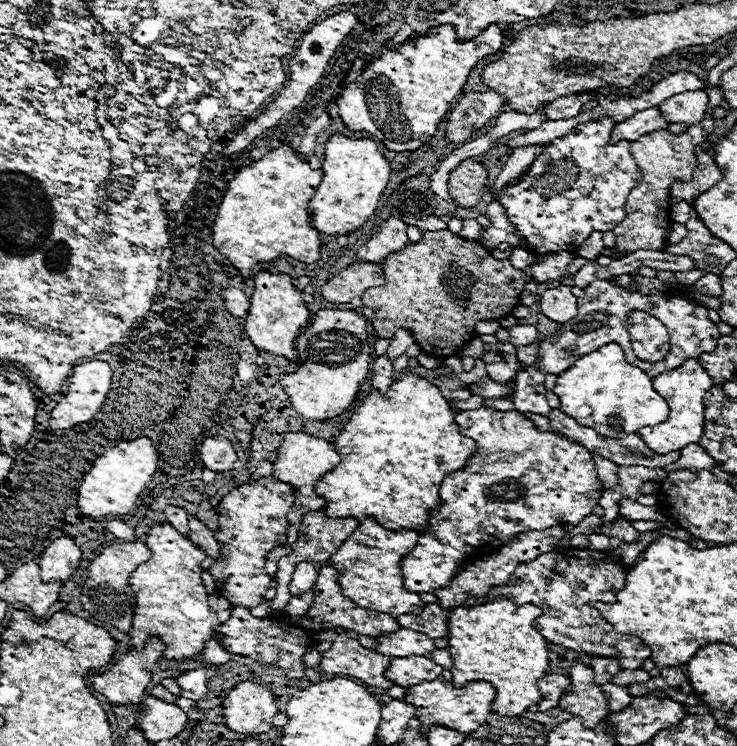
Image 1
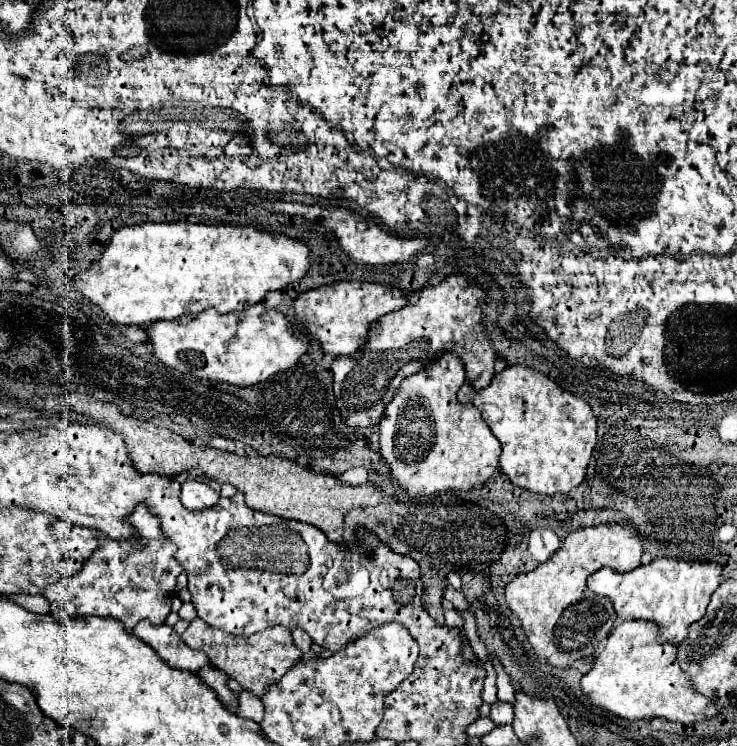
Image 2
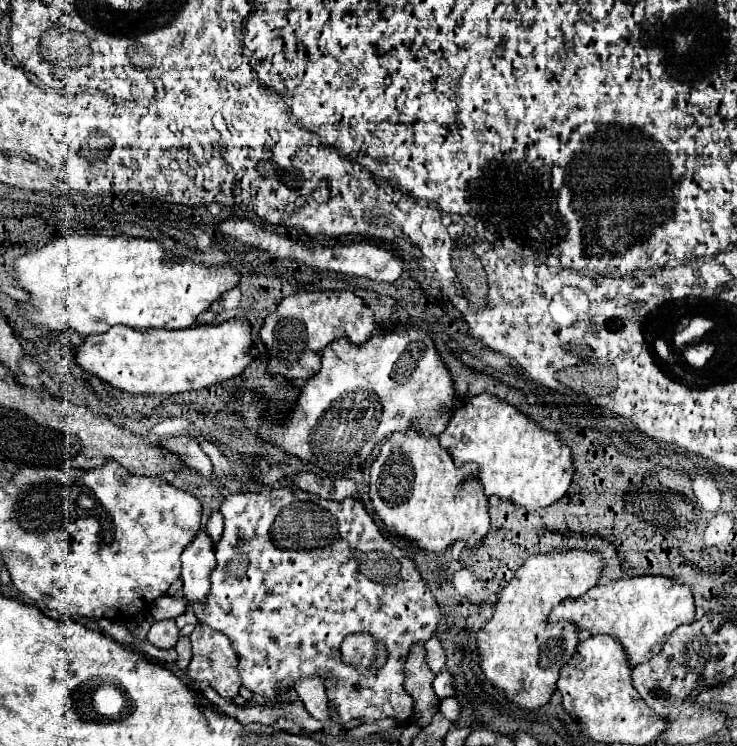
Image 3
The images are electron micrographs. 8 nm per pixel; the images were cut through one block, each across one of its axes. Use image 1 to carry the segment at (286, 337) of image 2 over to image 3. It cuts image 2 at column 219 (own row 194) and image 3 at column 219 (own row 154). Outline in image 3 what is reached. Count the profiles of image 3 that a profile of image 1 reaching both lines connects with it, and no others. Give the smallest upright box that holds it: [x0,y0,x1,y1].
[76,318,254,394]

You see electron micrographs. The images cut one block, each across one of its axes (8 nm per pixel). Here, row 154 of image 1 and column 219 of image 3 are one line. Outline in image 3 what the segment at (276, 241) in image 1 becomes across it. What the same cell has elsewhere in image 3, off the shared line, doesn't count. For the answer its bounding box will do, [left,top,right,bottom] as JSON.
[14,236,240,336]

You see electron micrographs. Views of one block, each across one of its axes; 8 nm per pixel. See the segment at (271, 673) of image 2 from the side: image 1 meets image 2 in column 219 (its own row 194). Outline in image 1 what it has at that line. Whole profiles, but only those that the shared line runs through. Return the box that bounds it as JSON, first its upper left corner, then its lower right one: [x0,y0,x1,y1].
[612,124,706,252]

